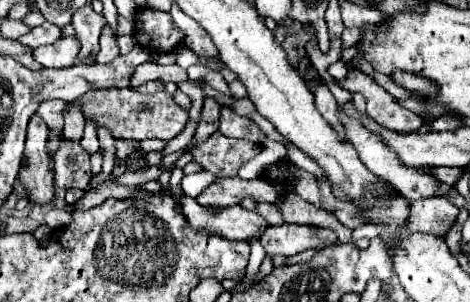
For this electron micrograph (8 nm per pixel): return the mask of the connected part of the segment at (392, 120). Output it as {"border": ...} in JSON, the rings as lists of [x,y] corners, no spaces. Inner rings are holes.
{"border":[[[350,70],[348,78],[342,80],[340,86],[346,90],[356,90],[356,92],[364,94],[370,116],[388,130],[416,132],[424,124],[424,120],[420,116],[402,108],[382,86],[378,86],[368,74],[364,74],[360,70]]]}

